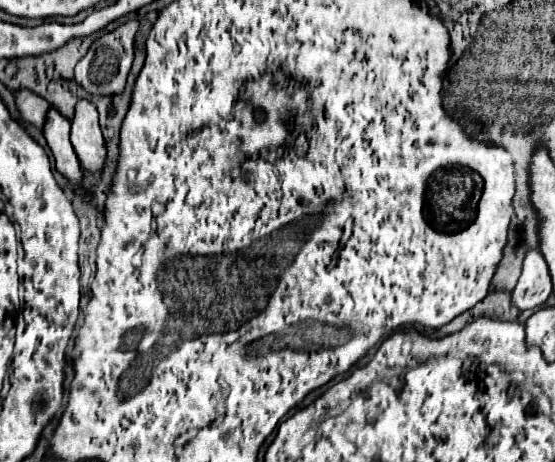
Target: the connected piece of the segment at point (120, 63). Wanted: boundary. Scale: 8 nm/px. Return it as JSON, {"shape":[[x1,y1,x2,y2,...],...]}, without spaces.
{"shape":[[129,20,121,24,117,30,107,32,99,36,87,54,77,62,75,66,75,80,79,86,83,86,89,94,101,94,101,96,111,96,111,94,121,94,125,88,125,80,133,62,133,38,139,28,137,20]]}

